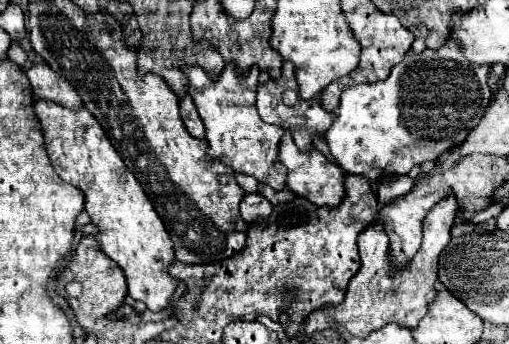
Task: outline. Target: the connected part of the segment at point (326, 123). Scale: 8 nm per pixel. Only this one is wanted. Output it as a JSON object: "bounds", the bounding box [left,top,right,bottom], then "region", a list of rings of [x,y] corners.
{"bounds":[257,60,335,150],"region":[[[285,60],[279,80],[269,80],[265,84],[259,84],[259,88],[257,88],[257,110],[259,110],[259,114],[261,114],[261,118],[265,122],[271,122],[271,124],[277,124],[281,128],[291,130],[295,144],[301,150],[307,150],[307,148],[311,148],[311,138],[315,134],[323,134],[323,128],[331,126],[331,120],[335,120],[335,114],[327,112],[321,104],[315,104],[313,100],[309,100],[309,102],[307,100],[299,100],[297,106],[287,106],[283,102],[283,92],[289,88],[289,82],[293,78],[295,78],[293,76],[293,64],[289,60]]]}

